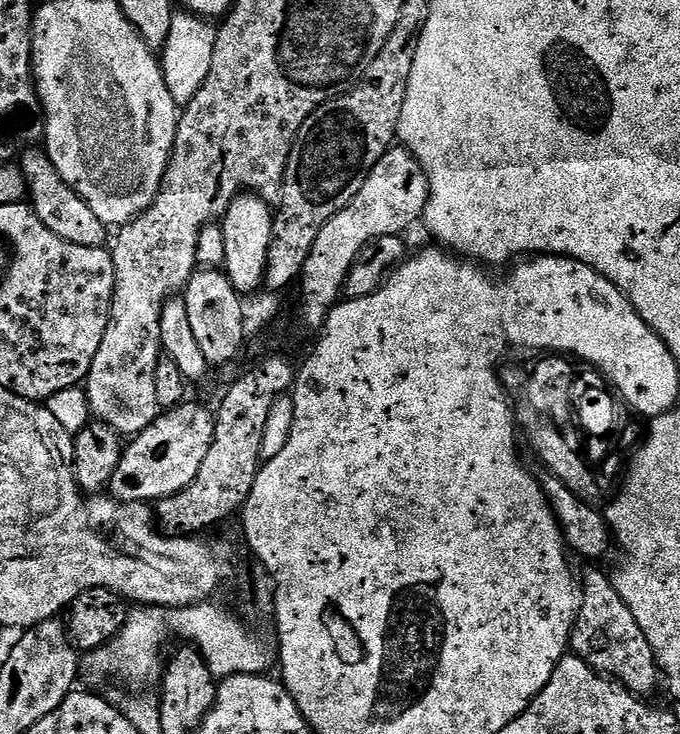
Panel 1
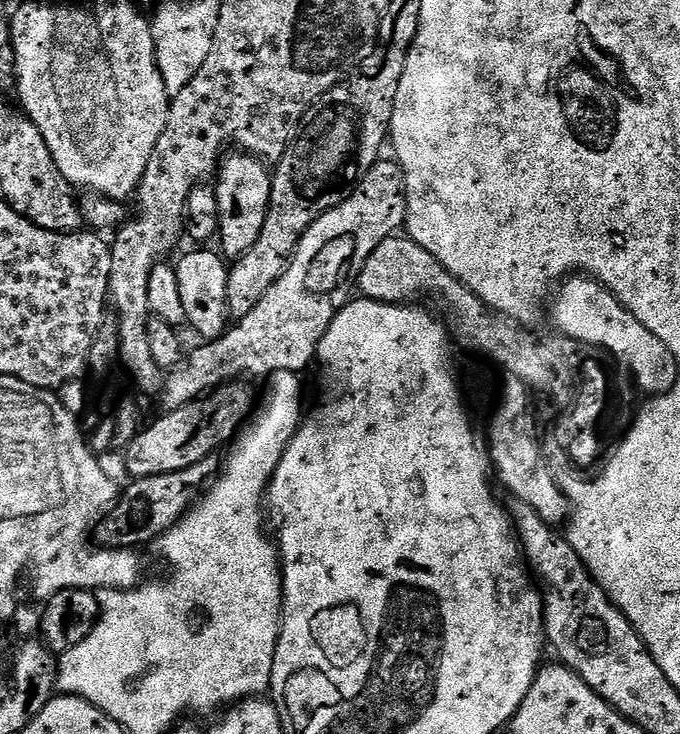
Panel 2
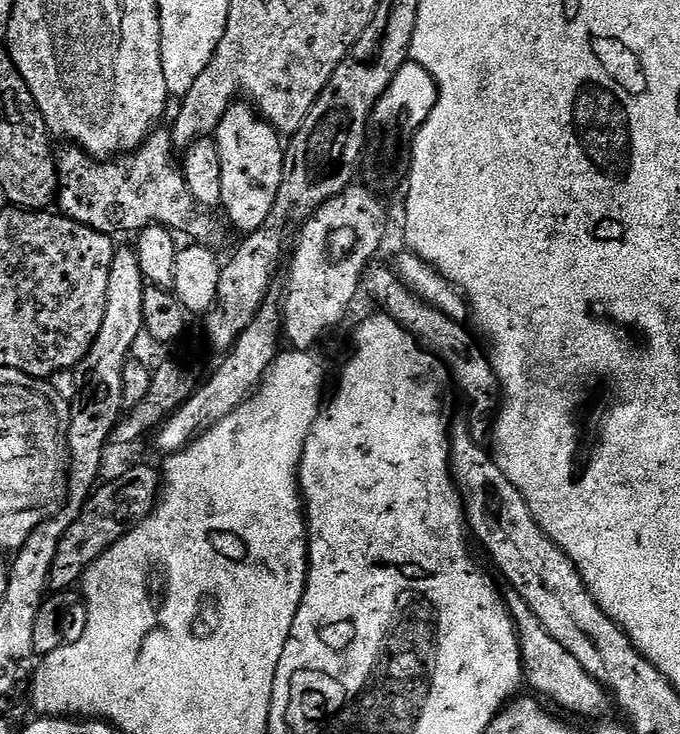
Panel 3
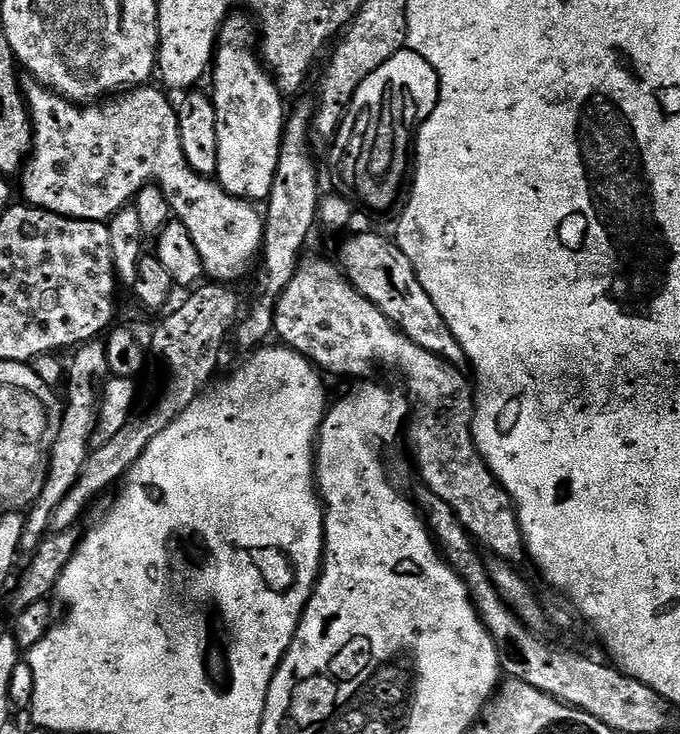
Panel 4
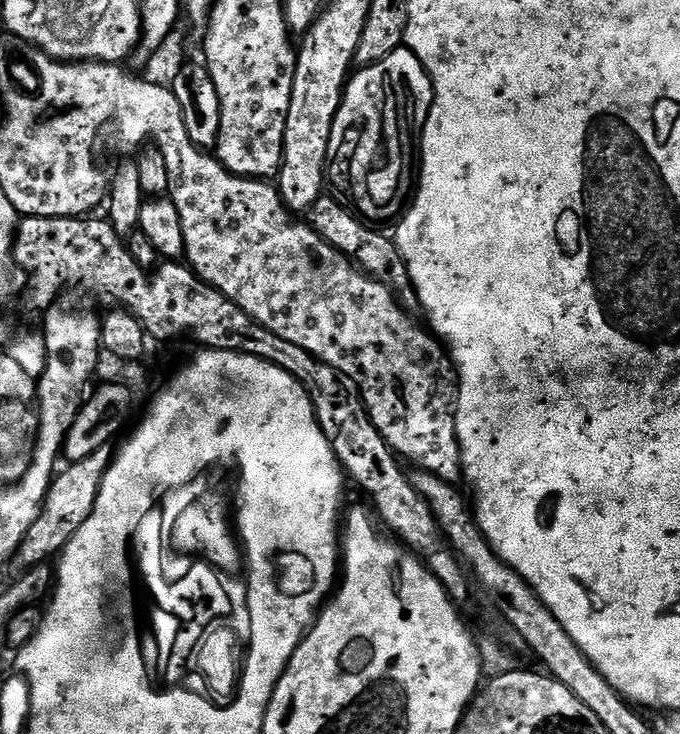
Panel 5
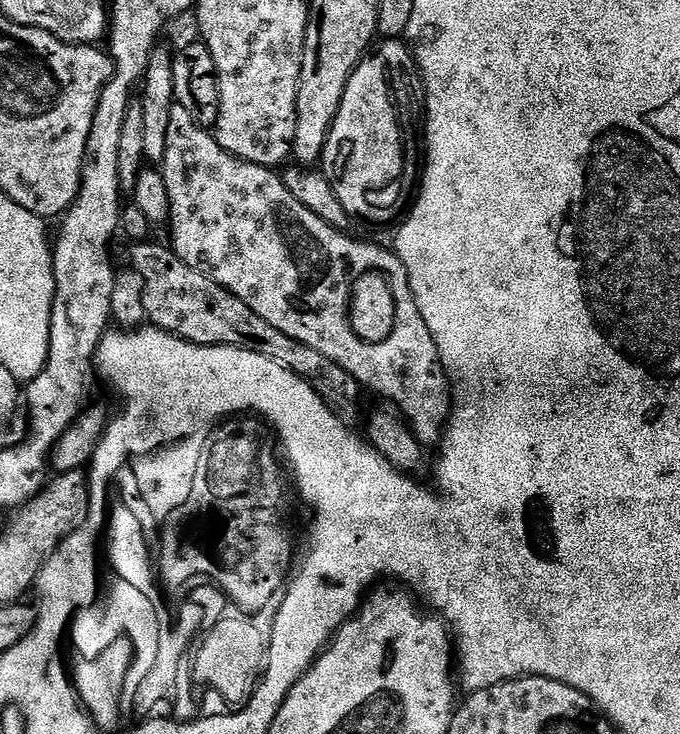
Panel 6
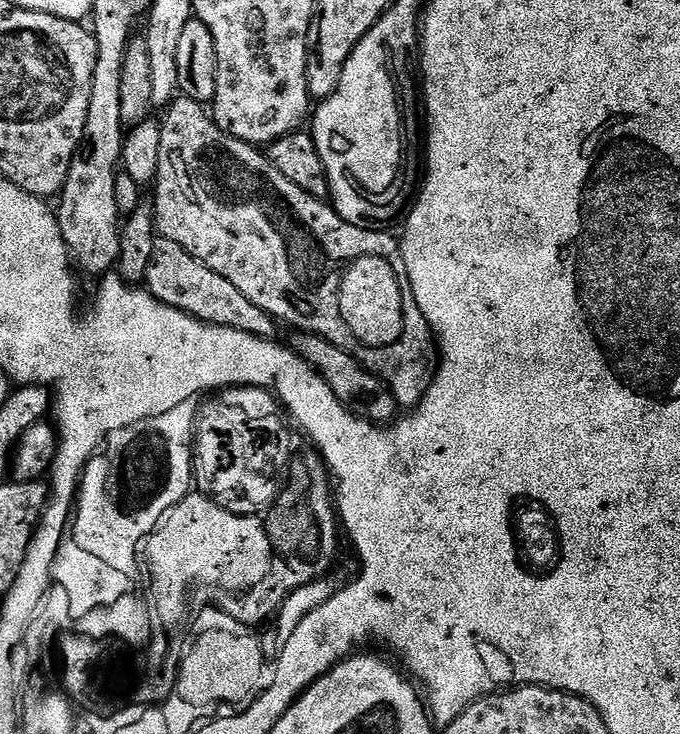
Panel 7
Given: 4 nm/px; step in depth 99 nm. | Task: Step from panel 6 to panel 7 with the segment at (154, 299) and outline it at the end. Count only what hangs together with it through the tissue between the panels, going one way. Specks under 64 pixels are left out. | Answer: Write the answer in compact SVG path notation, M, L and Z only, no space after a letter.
M157 235L153 242L152 261L149 262L146 275L146 288L164 304L172 308L183 308L197 320L204 320L208 324L242 330L265 338L277 335L275 333L278 328L277 321L258 306L254 306L254 302L250 302L246 294L242 294L242 290L234 286L234 282L222 278L222 274L210 270L210 266L194 258L182 246L178 246L178 242L170 242L170 238L165 236Z

